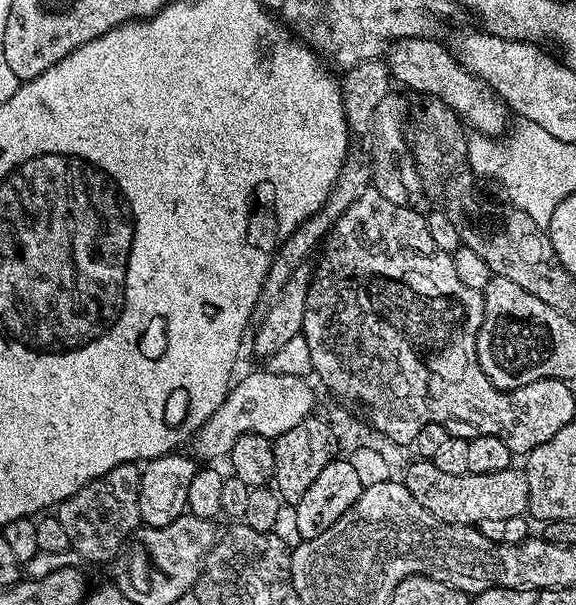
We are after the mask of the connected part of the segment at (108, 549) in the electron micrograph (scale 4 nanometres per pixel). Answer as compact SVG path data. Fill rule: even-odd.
M136 462L121 463L57 504L55 514L67 533L69 546L83 558L93 563L111 562L117 554L122 554L127 537L142 526L137 504L137 483L141 480L142 468L137 466Z

